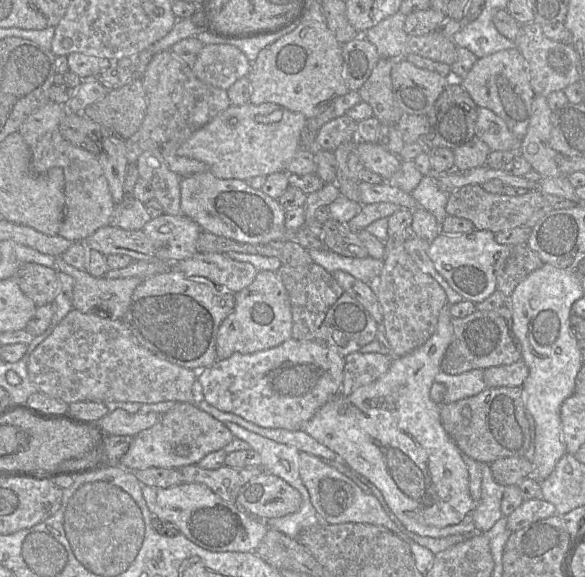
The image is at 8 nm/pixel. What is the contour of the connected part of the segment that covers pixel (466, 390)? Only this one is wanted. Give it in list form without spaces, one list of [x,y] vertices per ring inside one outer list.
[[[472,369],[458,375],[450,375],[440,371],[434,382],[441,383],[446,388],[443,403],[452,403],[458,400],[477,395],[487,388],[484,382],[484,369]]]

